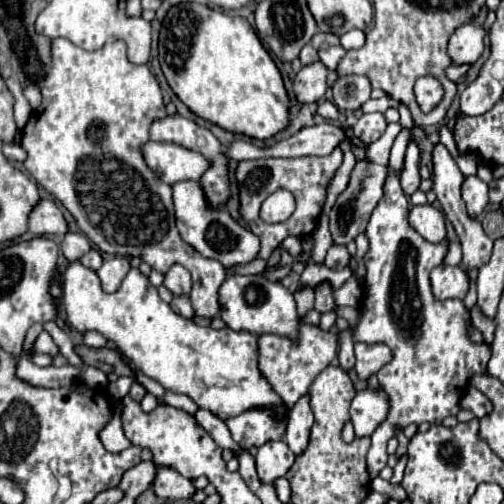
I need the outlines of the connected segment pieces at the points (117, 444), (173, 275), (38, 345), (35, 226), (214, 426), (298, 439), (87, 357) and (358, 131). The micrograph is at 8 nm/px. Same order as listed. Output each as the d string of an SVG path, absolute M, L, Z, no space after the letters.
M113 411L113 419L111 419L111 423L99 433L99 437L101 437L105 449L111 451L111 453L119 453L119 451L123 451L123 449L127 449L127 447L131 445L129 439L123 435L121 419L119 419L119 415L117 415L115 411Z
M173 265L165 273L163 285L173 293L173 295L187 295L191 291L191 275L183 265Z
M43 331L43 333L35 339L35 343L33 343L33 353L47 353L47 355L55 357L55 355L59 353L59 349L55 347L51 335L47 335L47 331Z
M41 199L29 213L29 231L35 235L65 235L67 221L51 199Z
M199 409L199 411L195 413L195 419L197 419L197 423L213 437L213 441L215 441L221 449L229 449L229 451L233 451L233 453L239 451L239 445L231 439L231 433L229 433L227 425L225 425L217 415L213 415L213 413L207 411L207 409Z
M305 395L293 407L287 423L287 433L285 433L285 443L295 455L301 455L307 449L311 425L313 425L313 411L309 407L309 397Z
M85 345L75 347L75 351L85 361L85 365L93 365L93 367L105 371L105 373L127 375L133 381L137 381L133 369L123 361L119 351L113 351L113 349L107 349L107 347L103 347L103 349L91 349L91 347L85 347Z
M363 113L363 117L355 123L353 131L359 141L363 141L365 145L371 145L383 135L385 127L387 127L387 121L383 113Z

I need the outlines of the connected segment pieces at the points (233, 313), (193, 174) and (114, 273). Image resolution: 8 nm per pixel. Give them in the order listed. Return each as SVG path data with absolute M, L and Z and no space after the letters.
M229 275L219 287L221 319L235 331L249 331L253 335L273 333L295 339L299 335L301 319L297 317L293 295L281 285L265 279L263 275Z
M147 141L143 145L143 155L147 165L157 173L157 177L169 185L187 179L199 181L211 165L211 161L201 153L169 143Z
M109 257L105 259L105 263L101 265L101 269L97 271L101 283L103 283L103 291L111 293L119 289L119 283L123 281L123 277L129 271L129 259L127 257Z

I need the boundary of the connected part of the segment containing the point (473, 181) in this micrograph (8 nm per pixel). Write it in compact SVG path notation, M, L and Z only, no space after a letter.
M467 177L465 179L465 183L463 183L463 201L467 205L469 217L477 217L479 213L483 213L485 205L489 203L487 191L489 191L489 187L481 179L477 179L477 177Z

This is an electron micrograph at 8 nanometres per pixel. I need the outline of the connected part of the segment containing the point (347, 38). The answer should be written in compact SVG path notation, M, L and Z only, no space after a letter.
M351 29L341 37L341 45L345 49L359 49L365 45L365 31L361 29Z

